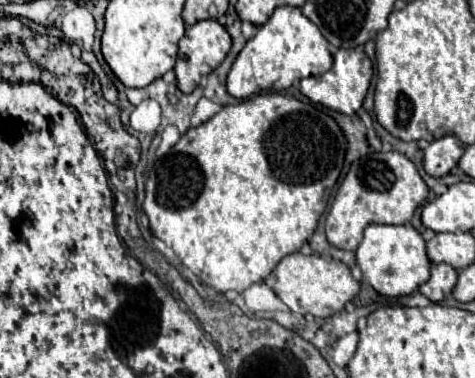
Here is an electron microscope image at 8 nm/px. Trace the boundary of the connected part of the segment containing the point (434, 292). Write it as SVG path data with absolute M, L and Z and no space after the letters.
M439 263L431 265L431 277L419 287L419 291L427 299L439 303L453 291L455 283L457 283L457 271L447 263Z

